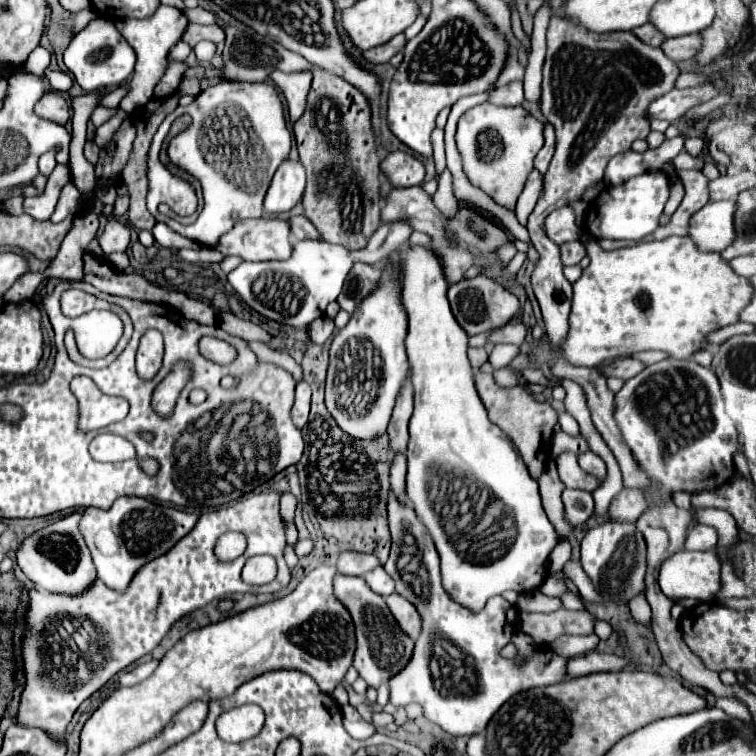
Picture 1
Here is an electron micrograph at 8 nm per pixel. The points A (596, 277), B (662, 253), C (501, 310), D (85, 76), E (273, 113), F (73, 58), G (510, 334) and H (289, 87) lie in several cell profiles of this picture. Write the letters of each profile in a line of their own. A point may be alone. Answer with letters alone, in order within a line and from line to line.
A B
C
D F
E
G
H

